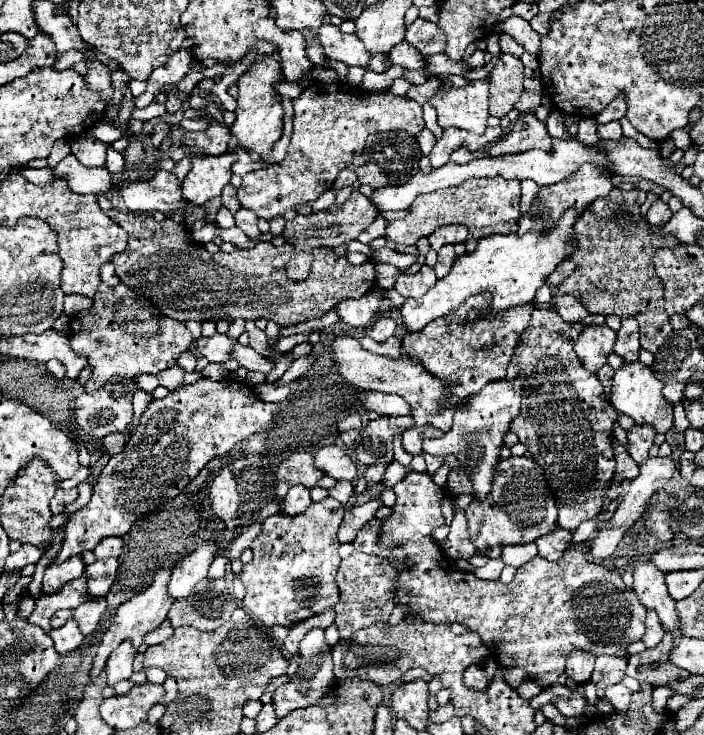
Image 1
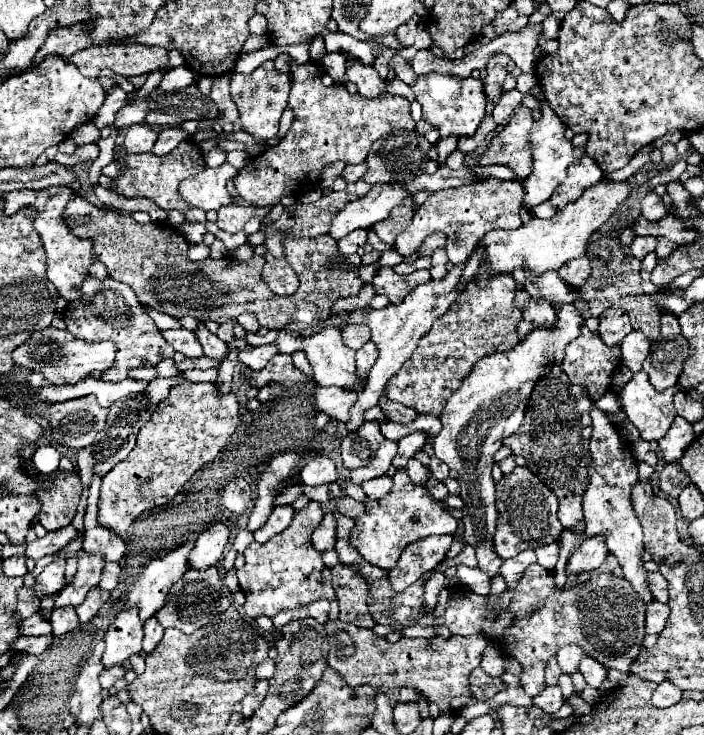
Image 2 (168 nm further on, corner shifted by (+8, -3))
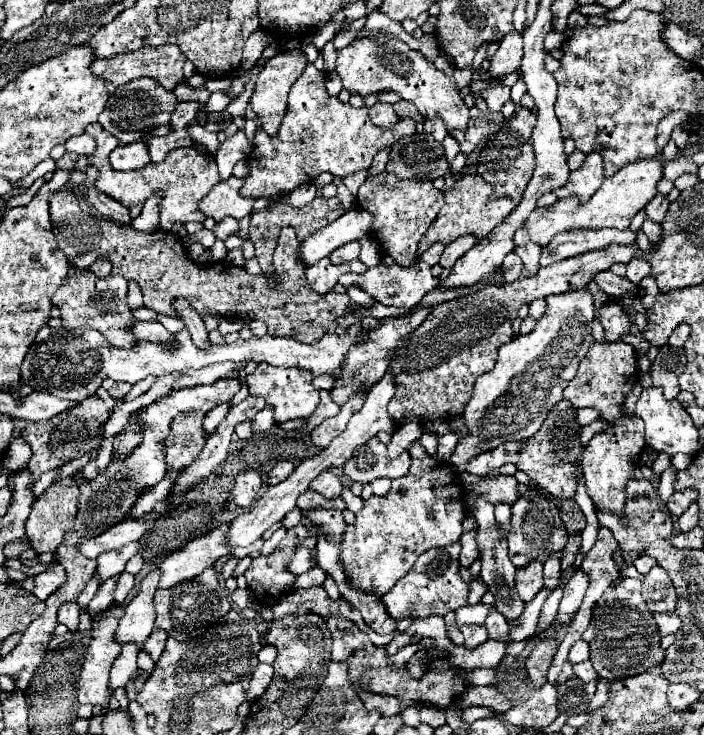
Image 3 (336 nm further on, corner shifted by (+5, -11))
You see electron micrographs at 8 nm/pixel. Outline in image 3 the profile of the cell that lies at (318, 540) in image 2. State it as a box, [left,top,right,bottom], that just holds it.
[291,535,317,575]

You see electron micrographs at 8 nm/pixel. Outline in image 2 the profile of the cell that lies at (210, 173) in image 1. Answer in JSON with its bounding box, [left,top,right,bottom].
[180,163,238,211]

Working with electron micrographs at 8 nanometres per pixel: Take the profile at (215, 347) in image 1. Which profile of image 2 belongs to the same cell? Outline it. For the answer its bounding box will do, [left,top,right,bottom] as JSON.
[160,329,202,357]

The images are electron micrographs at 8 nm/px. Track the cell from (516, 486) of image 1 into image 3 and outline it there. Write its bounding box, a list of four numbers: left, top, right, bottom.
[507,489,567,567]

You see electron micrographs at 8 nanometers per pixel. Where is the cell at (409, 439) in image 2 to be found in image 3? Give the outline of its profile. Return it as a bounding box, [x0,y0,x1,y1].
[343,437,411,483]

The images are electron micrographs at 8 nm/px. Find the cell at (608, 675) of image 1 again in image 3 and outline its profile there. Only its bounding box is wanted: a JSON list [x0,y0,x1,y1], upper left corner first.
[573,661,599,683]

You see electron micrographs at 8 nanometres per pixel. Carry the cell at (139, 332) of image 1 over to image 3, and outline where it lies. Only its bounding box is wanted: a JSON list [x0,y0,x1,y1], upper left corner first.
[51,269,135,347]

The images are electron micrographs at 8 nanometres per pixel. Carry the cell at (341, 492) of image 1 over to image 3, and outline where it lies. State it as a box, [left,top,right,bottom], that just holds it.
[297,489,347,511]

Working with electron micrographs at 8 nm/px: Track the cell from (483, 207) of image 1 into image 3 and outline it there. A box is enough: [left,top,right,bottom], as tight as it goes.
[419,175,515,255]

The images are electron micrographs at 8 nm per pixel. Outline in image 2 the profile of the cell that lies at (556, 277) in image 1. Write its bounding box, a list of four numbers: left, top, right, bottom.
[558,255,592,289]

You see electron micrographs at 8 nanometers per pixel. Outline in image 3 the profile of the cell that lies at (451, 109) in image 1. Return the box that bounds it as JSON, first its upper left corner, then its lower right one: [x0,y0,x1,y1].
[337,35,469,131]

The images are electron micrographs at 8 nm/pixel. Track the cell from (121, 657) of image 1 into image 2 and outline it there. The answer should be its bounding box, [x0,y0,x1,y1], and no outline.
[102,607,142,667]

